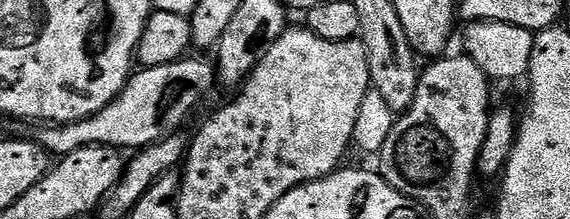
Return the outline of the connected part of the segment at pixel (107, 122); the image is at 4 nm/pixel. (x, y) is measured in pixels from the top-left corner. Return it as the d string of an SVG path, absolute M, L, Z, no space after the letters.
M182 58L171 62L170 64L164 64L163 66L155 66L154 68L141 68L134 71L129 77L129 81L123 86L121 93L110 102L107 106L103 106L103 110L99 110L97 114L91 114L91 118L83 118L79 122L71 122L70 124L54 124L52 126L42 127L40 130L41 137L39 137L39 143L46 152L52 154L54 157L60 158L71 154L75 150L79 150L83 146L103 146L104 148L116 148L118 150L126 150L125 148L133 148L132 150L140 150L147 148L151 144L157 144L159 141L164 140L166 136L172 136L182 131L181 127L188 122L193 116L193 111L204 102L209 96L209 91L212 90L213 84L215 85L215 68L212 63L209 64L205 60L189 60L190 58Z

